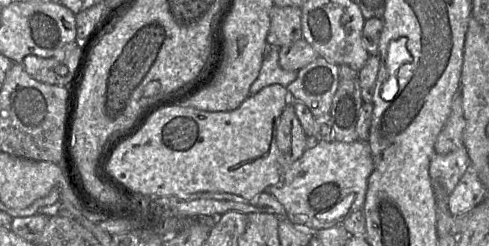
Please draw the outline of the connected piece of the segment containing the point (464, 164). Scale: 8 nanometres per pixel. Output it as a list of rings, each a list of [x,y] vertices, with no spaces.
[[[465,146],[459,148],[454,152],[451,152],[445,155],[438,154],[434,151],[432,160],[429,166],[429,174],[430,174],[432,185],[436,194],[436,199],[437,199],[437,190],[444,190],[445,193],[447,193],[448,195],[451,194],[454,191],[456,185],[458,185],[460,178],[463,176],[463,174],[465,173],[465,171],[470,165],[471,165],[471,160]]]

